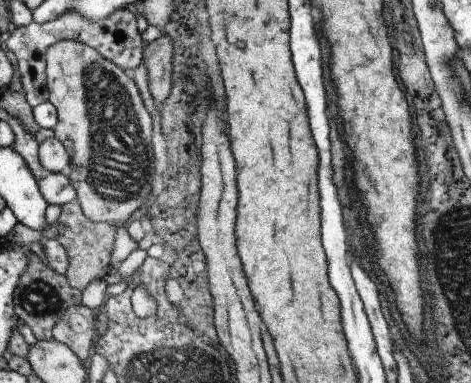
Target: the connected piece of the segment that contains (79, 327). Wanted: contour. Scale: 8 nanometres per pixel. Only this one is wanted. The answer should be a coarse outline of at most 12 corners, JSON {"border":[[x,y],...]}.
{"border":[[69,306],[51,338],[86,363],[96,335],[95,310]]}

